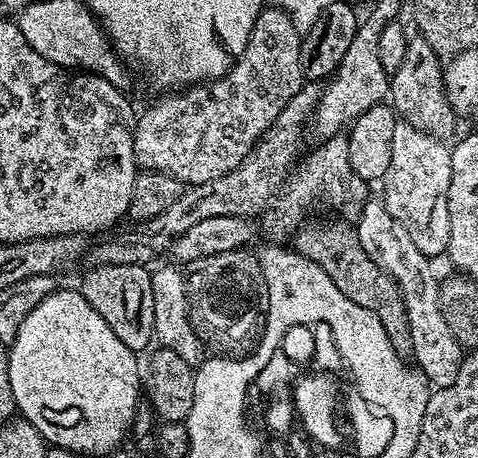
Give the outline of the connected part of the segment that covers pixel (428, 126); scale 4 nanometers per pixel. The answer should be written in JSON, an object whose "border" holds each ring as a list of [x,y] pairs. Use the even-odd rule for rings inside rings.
{"border":[[[418,35],[409,36],[406,43],[406,59],[398,66],[398,71],[390,75],[390,104],[399,120],[426,131],[441,139],[455,138],[458,114],[444,90],[444,65],[442,58]]]}

